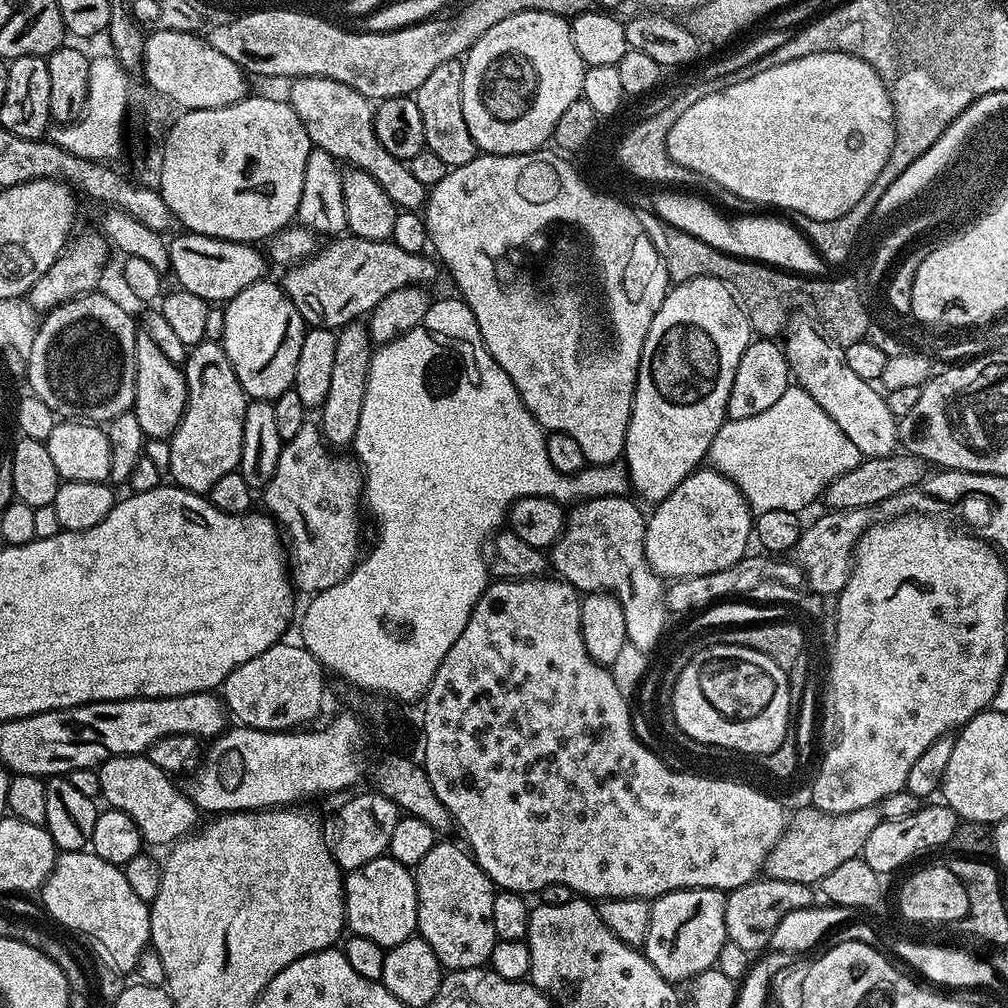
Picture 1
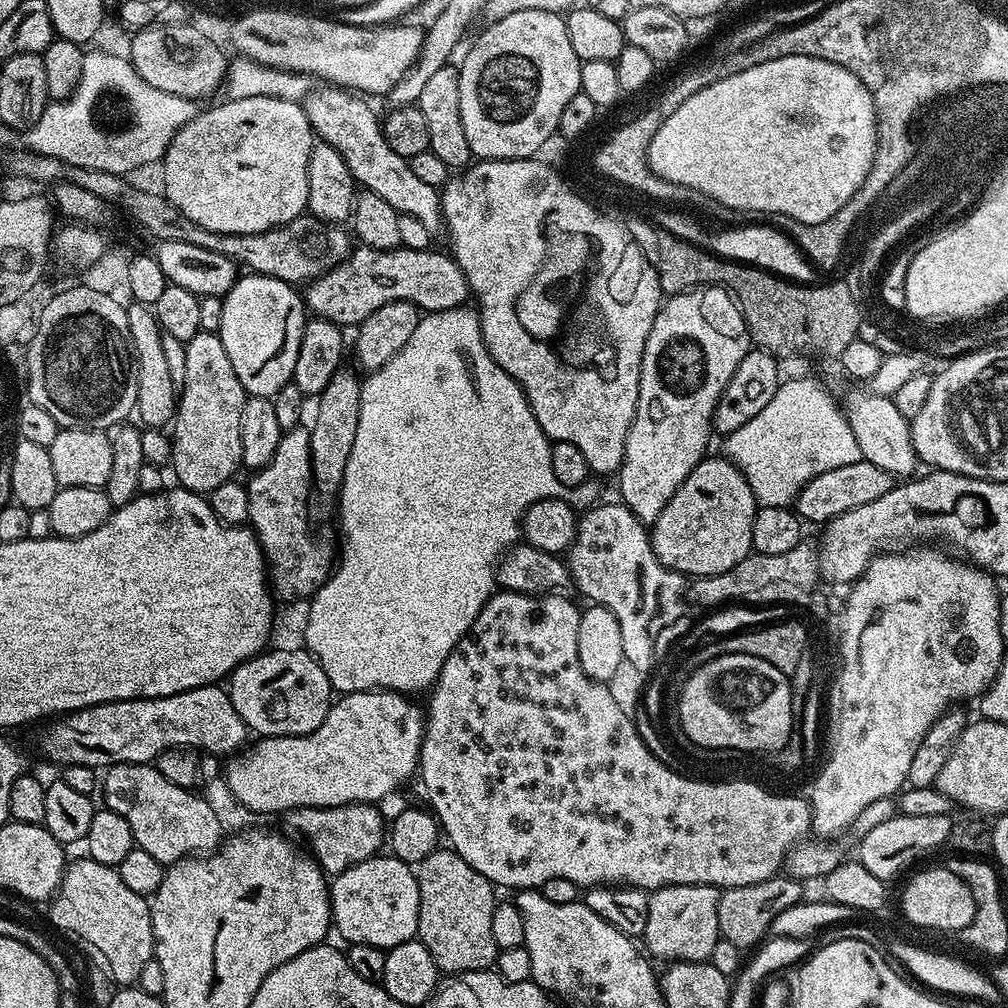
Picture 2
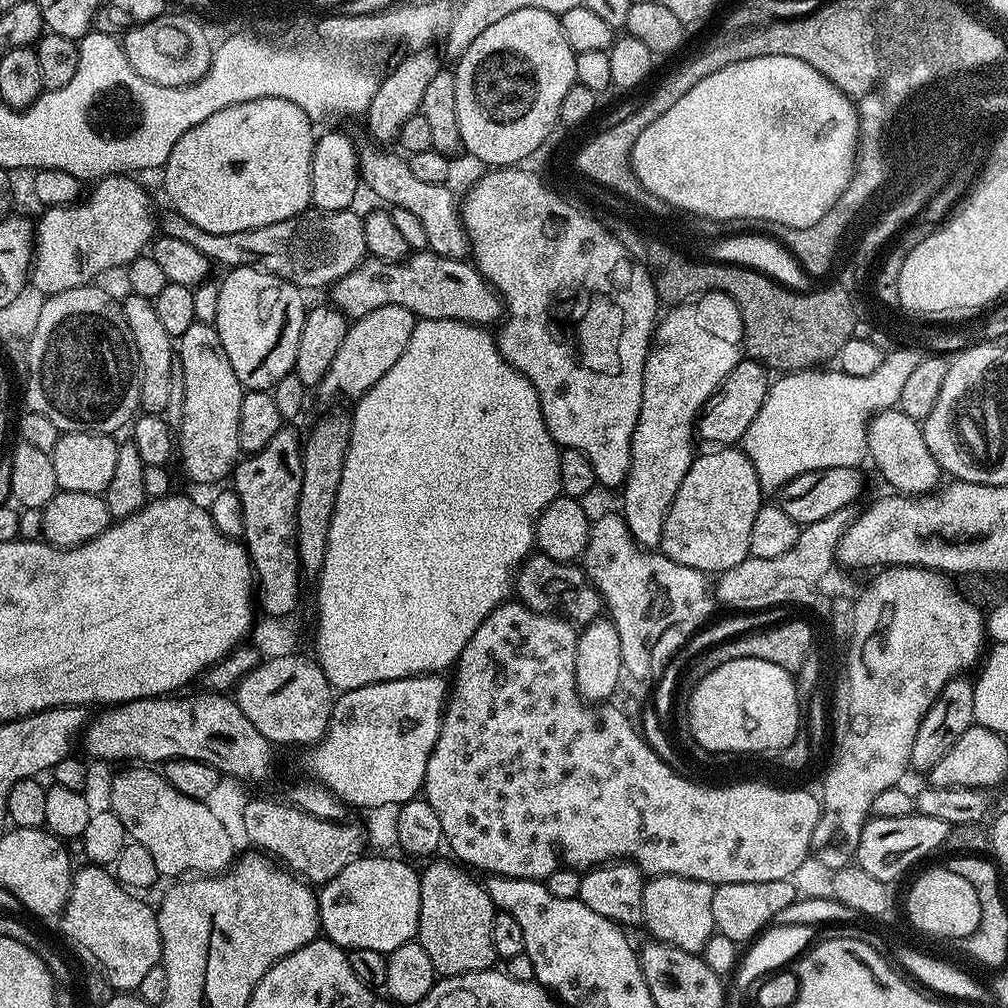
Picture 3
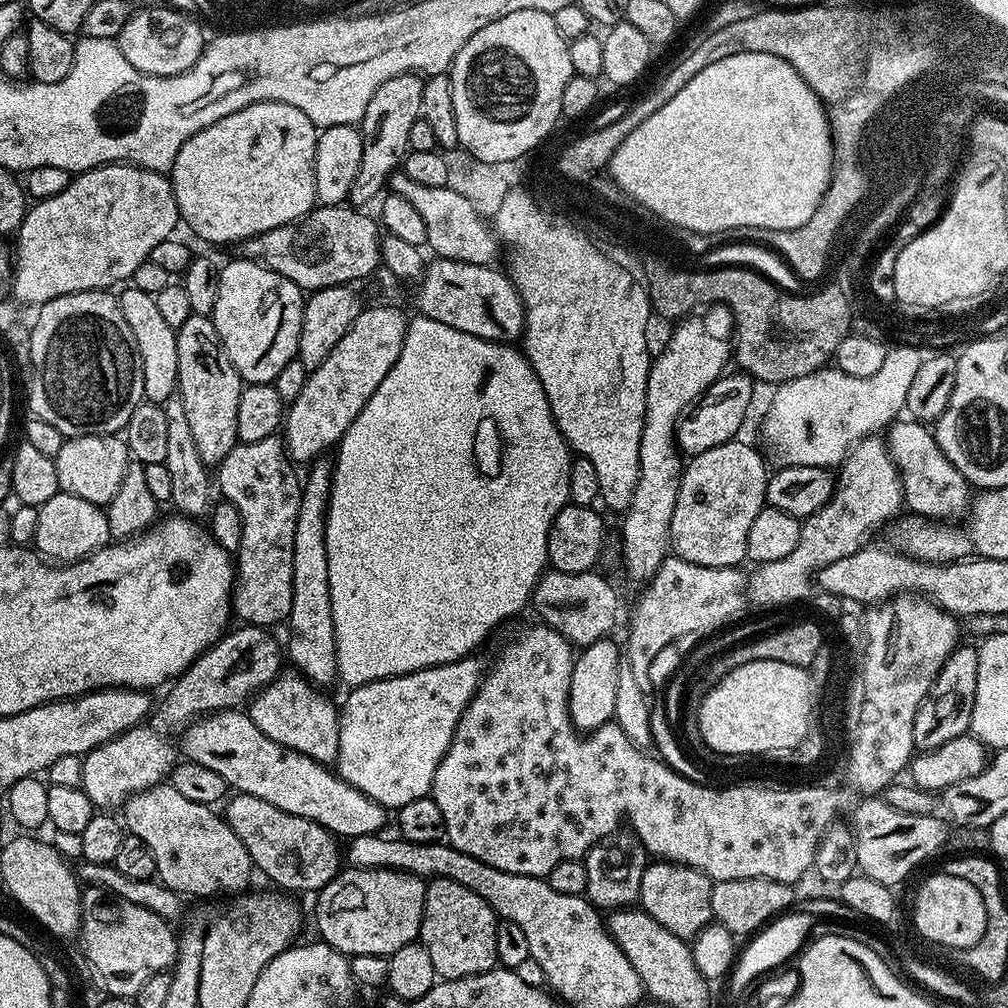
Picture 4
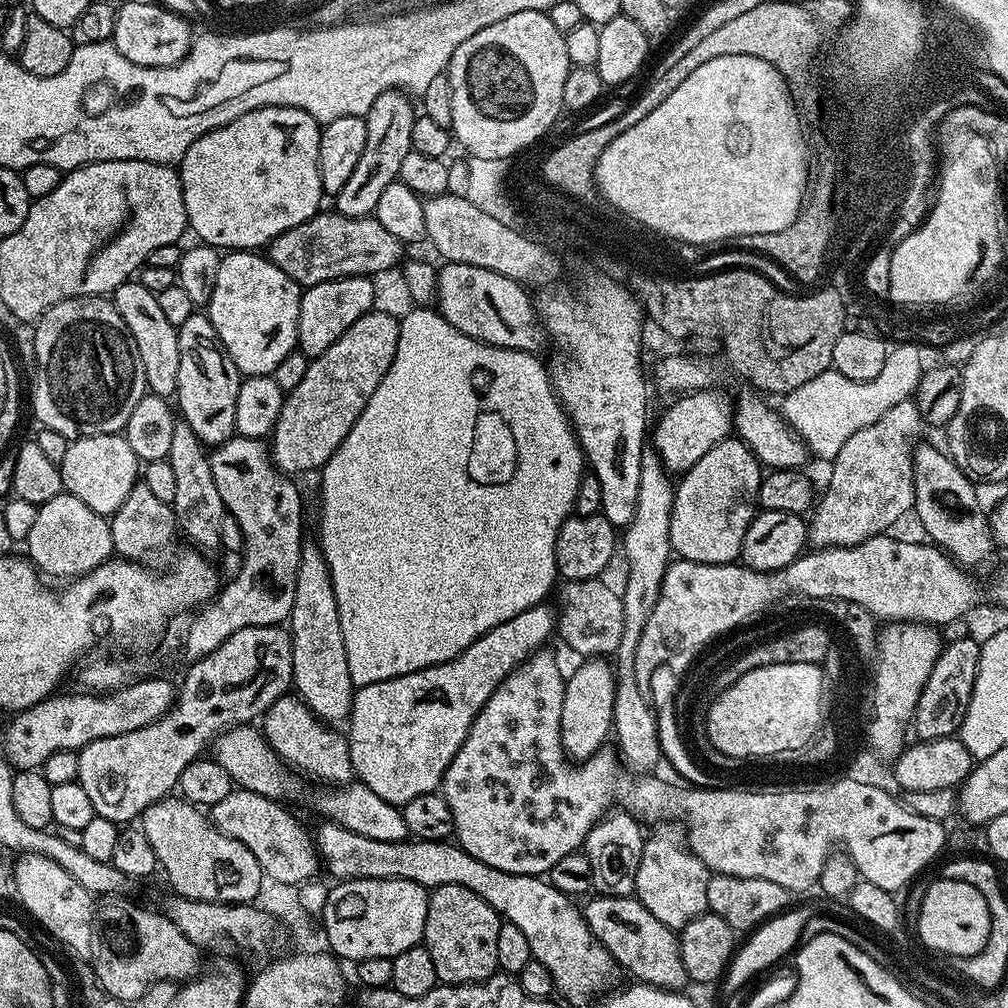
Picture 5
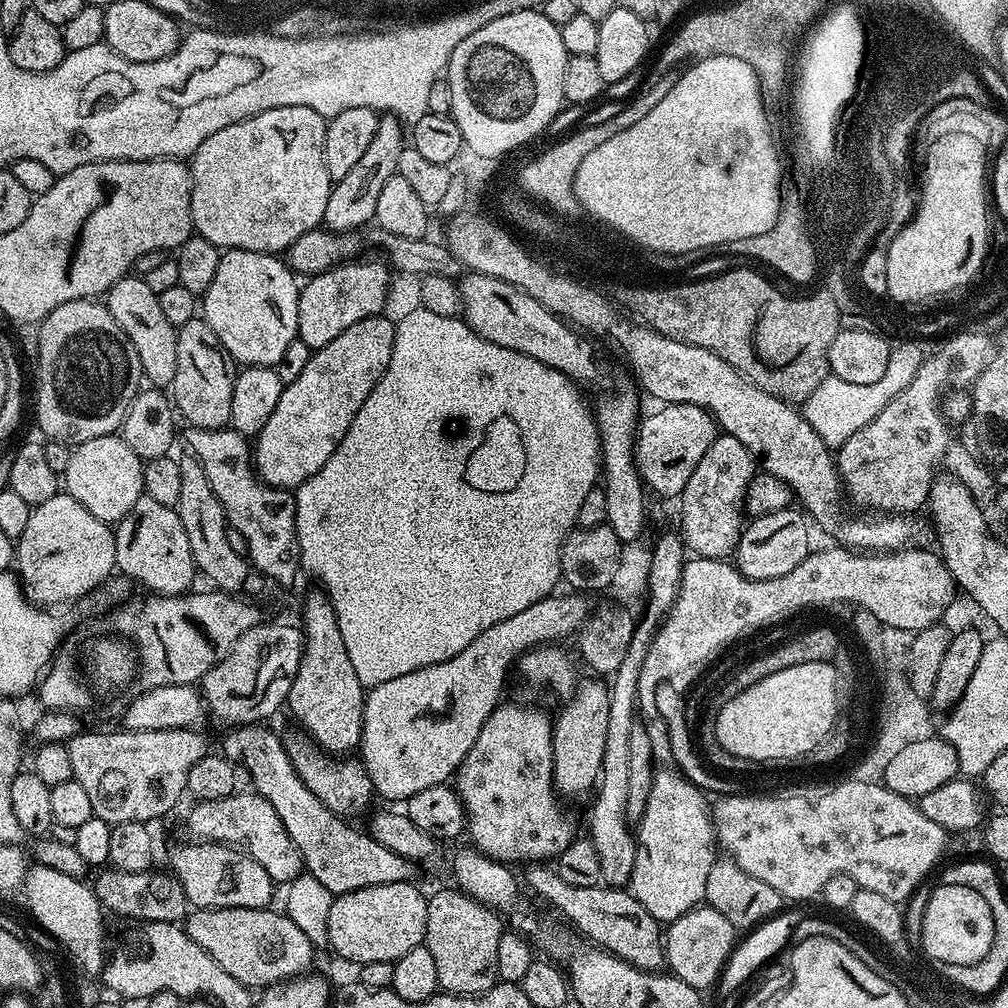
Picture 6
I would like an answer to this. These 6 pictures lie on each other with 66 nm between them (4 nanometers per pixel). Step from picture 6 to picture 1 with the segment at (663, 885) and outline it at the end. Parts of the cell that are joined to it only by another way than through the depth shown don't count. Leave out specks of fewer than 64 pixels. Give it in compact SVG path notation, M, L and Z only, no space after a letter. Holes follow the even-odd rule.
M683 888L651 901L650 930L646 930L642 951L662 978L690 982L715 965L722 946L728 943L724 897L717 888Z

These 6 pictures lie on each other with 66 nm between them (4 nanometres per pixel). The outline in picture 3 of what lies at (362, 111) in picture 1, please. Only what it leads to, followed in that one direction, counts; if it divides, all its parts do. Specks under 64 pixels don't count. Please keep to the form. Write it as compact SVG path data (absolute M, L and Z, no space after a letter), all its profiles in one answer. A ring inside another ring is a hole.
M380 146L359 149L360 153L360 178L365 189L368 188L380 200L385 200L385 205L392 208L410 210L422 221L426 230L428 248L437 252L440 256L465 259L469 255L470 245L468 232L460 217L460 204L458 196L451 192L448 184L430 186L430 182L421 182L419 178L410 171L407 159L403 155L395 156Z

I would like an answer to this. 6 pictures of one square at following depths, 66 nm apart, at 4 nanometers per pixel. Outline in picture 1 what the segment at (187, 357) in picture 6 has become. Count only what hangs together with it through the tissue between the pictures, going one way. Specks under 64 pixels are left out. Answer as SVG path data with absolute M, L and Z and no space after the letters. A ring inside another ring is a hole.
M203 340L189 351L188 358L182 367L184 381L188 387L188 397L182 418L168 440L170 466L167 475L170 477L171 483L178 488L185 488L187 492L207 494L214 486L214 482L218 482L223 476L237 471L240 467L244 419L250 398L242 390L242 386L238 382L238 374L234 374L234 366L230 366L230 358L226 358L223 343Z

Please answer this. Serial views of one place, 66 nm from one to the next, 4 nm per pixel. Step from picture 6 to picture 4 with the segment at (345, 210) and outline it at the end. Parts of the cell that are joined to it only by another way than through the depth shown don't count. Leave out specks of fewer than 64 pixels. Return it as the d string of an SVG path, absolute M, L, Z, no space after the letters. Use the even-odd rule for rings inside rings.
M409 74L390 78L390 82L382 82L382 86L374 90L374 98L370 98L370 106L366 106L366 114L358 125L364 134L364 145L362 166L358 166L358 178L354 178L350 197L353 205L368 206L364 204L370 203L372 199L375 201L385 191L383 188L386 188L392 173L403 165L404 157L410 151L410 130L414 122L422 119L420 111L423 89L424 80L419 75Z

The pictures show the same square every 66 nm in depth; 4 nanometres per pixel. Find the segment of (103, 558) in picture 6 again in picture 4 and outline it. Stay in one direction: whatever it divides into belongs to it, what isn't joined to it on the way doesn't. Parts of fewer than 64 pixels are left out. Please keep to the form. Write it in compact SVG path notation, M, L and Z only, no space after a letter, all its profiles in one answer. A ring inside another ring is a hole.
M59 491L54 494L54 498L50 498L50 502L38 508L38 534L34 548L49 561L82 560L104 547L109 540L107 511L94 502L86 502L86 498L74 498L74 494Z

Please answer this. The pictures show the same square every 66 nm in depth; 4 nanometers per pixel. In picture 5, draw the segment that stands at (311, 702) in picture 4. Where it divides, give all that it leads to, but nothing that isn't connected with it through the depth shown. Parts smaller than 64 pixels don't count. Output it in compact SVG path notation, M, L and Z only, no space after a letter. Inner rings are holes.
M285 694L275 700L262 717L262 731L272 749L297 773L305 777L313 776L316 780L325 780L325 785L328 786L347 784L353 779L347 735L319 720L300 701L299 696Z

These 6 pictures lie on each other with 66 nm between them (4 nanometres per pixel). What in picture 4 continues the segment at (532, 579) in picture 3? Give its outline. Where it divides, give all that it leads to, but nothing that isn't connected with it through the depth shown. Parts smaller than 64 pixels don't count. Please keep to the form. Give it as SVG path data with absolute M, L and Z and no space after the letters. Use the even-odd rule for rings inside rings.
M545 571L544 575L532 591L531 607L536 607L536 612L541 621L562 634L568 643L573 646L593 644L599 640L611 637L616 628L616 615L620 612L620 600L616 597L616 588L604 576L599 576L599 571L558 572Z

